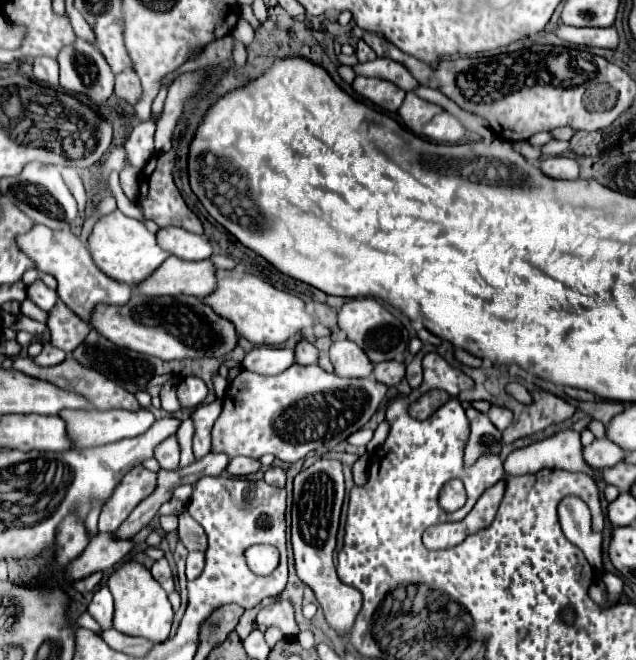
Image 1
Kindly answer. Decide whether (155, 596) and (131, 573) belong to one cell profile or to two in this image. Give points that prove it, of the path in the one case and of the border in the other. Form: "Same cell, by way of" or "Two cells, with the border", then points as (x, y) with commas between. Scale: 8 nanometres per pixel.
Same cell, by way of (141, 582)

